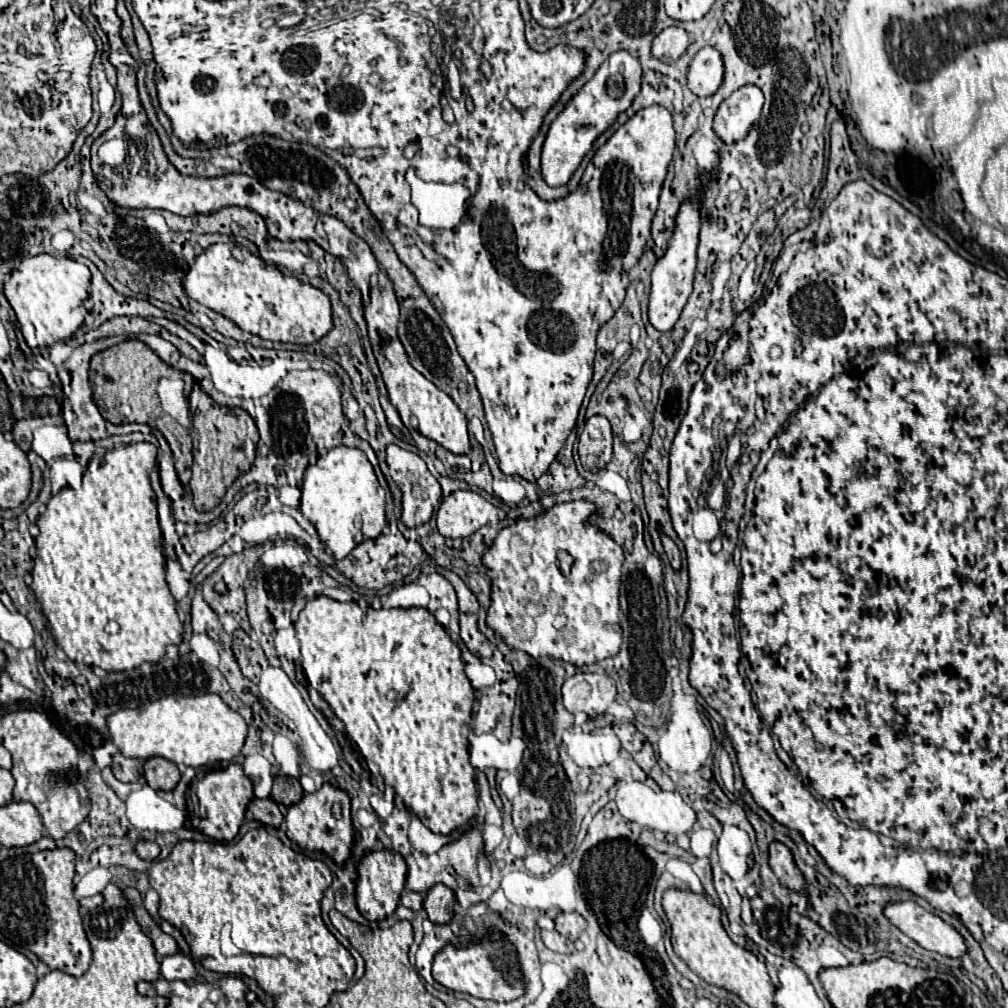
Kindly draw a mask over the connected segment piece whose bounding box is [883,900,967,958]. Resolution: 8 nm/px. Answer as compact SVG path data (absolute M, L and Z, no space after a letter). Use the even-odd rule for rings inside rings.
M913 900L885 904L883 914L893 926L897 926L925 950L951 958L957 958L967 950L967 944L957 930L945 924L939 916L923 910Z

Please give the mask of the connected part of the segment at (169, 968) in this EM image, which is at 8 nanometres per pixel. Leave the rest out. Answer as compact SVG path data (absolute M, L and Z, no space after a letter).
M173 954L173 956L165 956L161 960L161 976L165 980L191 982L197 976L197 972L195 972L191 958L187 958L183 954Z

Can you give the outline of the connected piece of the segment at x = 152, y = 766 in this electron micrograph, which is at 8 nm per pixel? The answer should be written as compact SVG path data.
M153 756L149 760L145 760L143 766L143 776L147 780L147 784L155 790L173 790L175 784L179 782L179 768L175 762Z

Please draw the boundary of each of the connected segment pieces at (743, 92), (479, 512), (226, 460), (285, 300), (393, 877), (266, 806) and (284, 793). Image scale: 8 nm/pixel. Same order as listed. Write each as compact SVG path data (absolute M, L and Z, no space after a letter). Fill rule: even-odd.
M743 86L721 102L713 128L723 142L737 142L747 136L763 108L763 94L757 86Z
M455 490L437 510L437 528L445 538L465 538L483 524L501 521L507 514L471 490Z
M199 384L193 386L188 401L191 409L192 452L195 458L191 466L192 476L189 486L193 492L195 508L199 512L207 512L221 502L227 486L231 486L235 478L239 478L251 468L255 460L255 446L259 440L259 432L253 418L243 408L223 408L215 404L211 396L201 390Z
M211 244L195 256L191 268L185 272L183 288L189 298L265 340L309 346L333 328L329 294L295 276L283 274L277 266L269 266L237 244Z
M377 850L363 854L363 858L357 862L357 880L355 880L355 900L359 912L367 920L387 918L399 904L399 892L403 890L405 874L407 874L407 864L397 852Z
M253 798L251 804L247 806L245 818L247 820L257 820L257 822L261 822L265 826L273 826L273 828L279 828L281 822L283 822L283 814L271 798L267 798L267 800Z
M277 776L275 784L273 784L273 790L271 790L271 798L277 804L291 806L291 804L295 804L295 802L299 802L303 798L303 788L301 788L297 778Z

